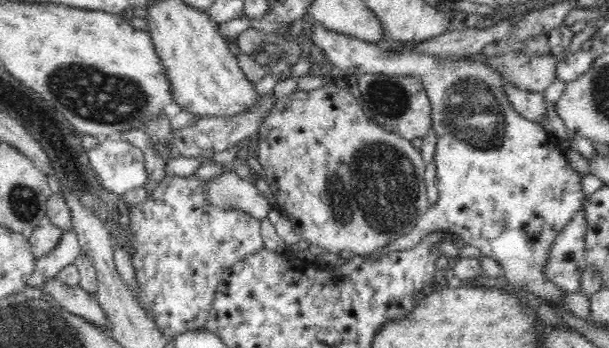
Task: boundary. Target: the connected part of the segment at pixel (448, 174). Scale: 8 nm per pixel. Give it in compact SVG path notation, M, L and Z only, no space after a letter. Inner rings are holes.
M316 25L313 27L311 41L317 46L315 47L315 51L323 52L324 58L330 60L330 62L334 64L336 68L339 68L339 70L344 70L347 76L351 74L357 76L365 74L385 74L422 77L422 83L424 83L424 87L426 87L426 96L430 97L430 107L432 107L432 128L434 128L434 132L437 136L434 160L437 170L435 186L439 191L439 200L436 202L436 205L432 205L426 212L426 215L419 221L419 224L414 227L414 230L410 232L410 235L398 238L395 242L389 243L387 246L384 246L372 255L364 255L360 257L362 257L362 259L371 259L372 257L379 257L380 255L386 256L386 254L390 254L390 252L402 252L402 250L414 248L414 246L420 244L426 236L435 232L454 232L454 235L458 236L458 238L460 238L460 240L466 245L480 249L483 257L490 257L498 262L500 268L503 270L504 278L506 278L509 283L515 284L516 286L524 286L528 292L532 292L536 296L539 296L545 303L550 304L553 308L564 308L562 296L565 294L565 290L558 287L556 283L550 281L550 279L546 277L546 273L542 270L546 270L546 261L550 257L550 252L556 238L560 235L563 228L566 227L573 220L574 216L576 216L576 214L583 208L585 196L581 184L582 176L577 172L574 172L570 165L568 165L566 152L562 149L562 143L556 135L546 131L540 123L532 122L522 117L522 115L518 114L518 111L514 110L514 107L506 96L503 87L506 82L503 76L497 70L487 66L487 64L479 62L479 60L473 60L475 54L470 54L470 56L458 56L458 58L454 58L453 56L430 56L429 54L417 52L417 50L399 54L399 51L384 50L379 48L375 43L369 43L350 35L328 30L324 25Z

